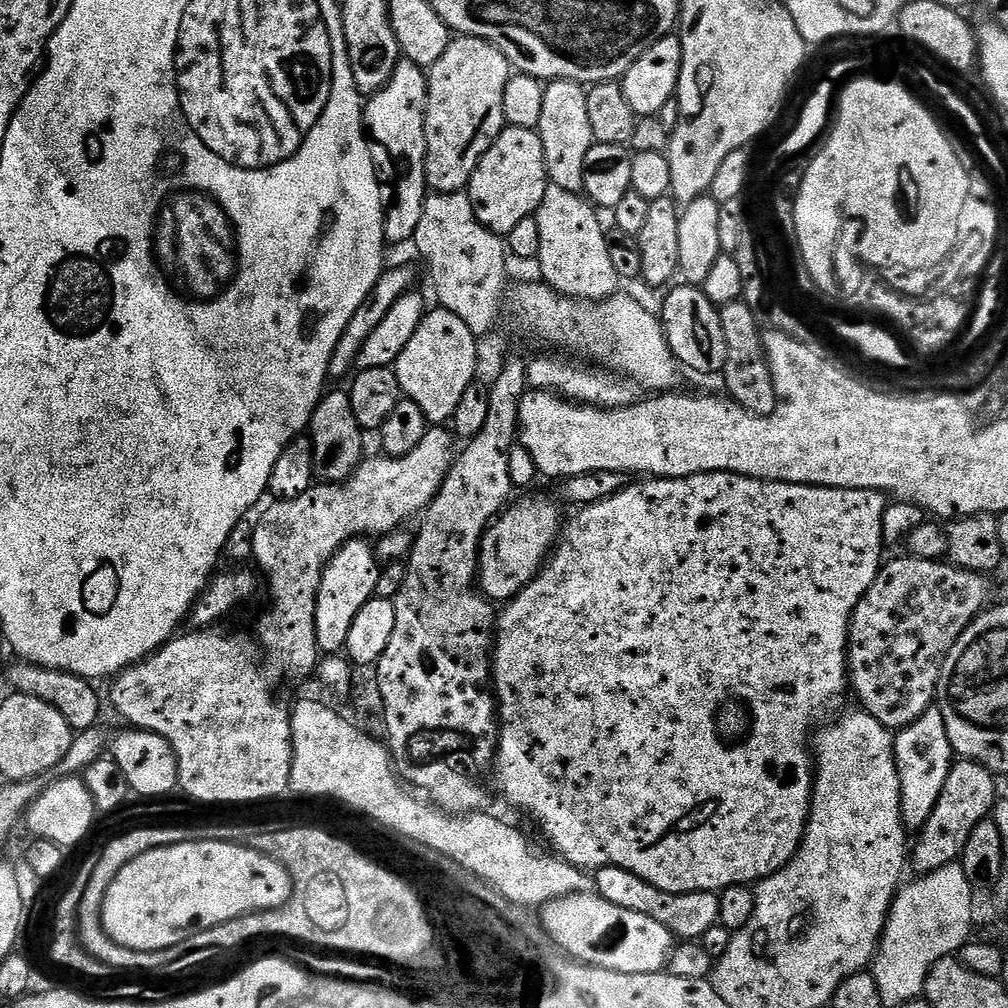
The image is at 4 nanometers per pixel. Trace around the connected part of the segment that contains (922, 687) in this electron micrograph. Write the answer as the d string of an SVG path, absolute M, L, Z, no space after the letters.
M907 554L901 555L901 560L892 560L881 567L880 572L874 578L874 582L870 586L870 590L866 590L866 594L862 598L862 602L858 602L858 606L852 615L852 621L848 627L848 675L850 677L850 688L856 691L856 696L860 699L859 707L865 712L869 712L878 722L882 722L882 726L889 730L899 730L910 726L926 709L933 707L936 699L936 687L940 681L942 674L942 666L946 662L946 654L950 654L950 650L954 646L954 642L958 642L960 635L972 625L973 620L989 607L988 599L994 596L994 584L992 584L987 575L982 572L967 572L964 568L958 568L951 562L944 560L923 560L917 556Z

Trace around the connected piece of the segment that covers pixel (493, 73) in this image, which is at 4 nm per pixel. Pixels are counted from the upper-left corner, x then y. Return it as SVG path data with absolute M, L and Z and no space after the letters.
M457 35L455 38L449 39L446 54L442 54L442 58L438 58L438 62L434 62L434 66L427 69L427 73L428 105L426 106L426 162L424 165L426 166L428 187L432 192L464 192L474 174L474 170L478 166L478 162L482 158L482 154L486 154L486 150L490 150L490 146L496 141L498 134L506 127L504 111L502 110L502 94L506 94L506 82L510 75L510 65L508 59L490 42L473 36Z

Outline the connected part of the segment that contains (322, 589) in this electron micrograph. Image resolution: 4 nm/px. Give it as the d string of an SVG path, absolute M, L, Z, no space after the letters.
M367 539L347 540L334 554L334 558L324 565L322 582L316 595L316 645L321 653L340 654L344 652L346 637L358 610L366 606L368 600L376 596L381 565L376 559L376 549Z

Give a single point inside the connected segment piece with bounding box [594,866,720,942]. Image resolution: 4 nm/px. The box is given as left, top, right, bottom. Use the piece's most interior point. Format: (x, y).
(688, 915)

